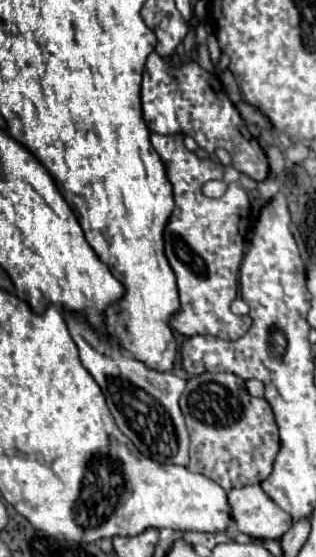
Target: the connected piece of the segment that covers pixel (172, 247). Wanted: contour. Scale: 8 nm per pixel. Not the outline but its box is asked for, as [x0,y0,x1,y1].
[151,135,251,341]

